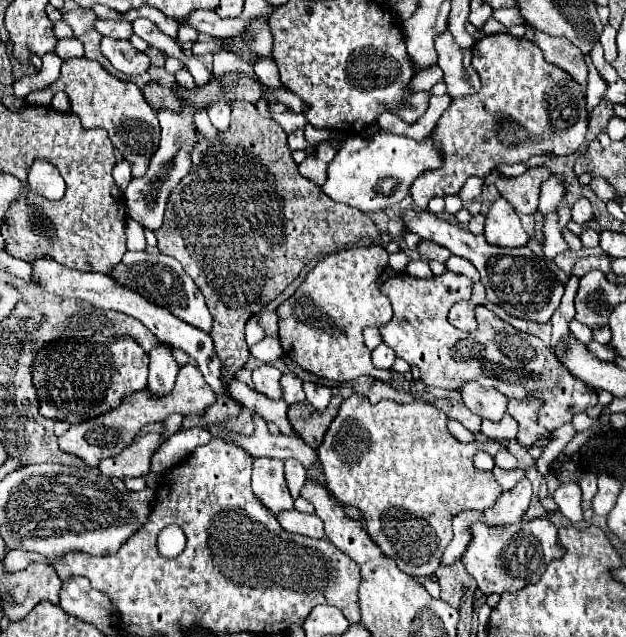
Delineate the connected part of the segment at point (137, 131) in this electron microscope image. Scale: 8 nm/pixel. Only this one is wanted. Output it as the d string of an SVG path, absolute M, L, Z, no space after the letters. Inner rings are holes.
M66 59L62 63L60 77L48 85L46 89L34 91L26 97L28 104L48 106L56 91L66 91L70 97L72 113L76 113L86 129L104 127L110 135L114 147L122 153L122 157L132 165L132 175L142 177L148 169L150 157L156 151L160 141L160 125L156 111L144 101L142 89L132 81L120 81L108 71L102 69L100 63L82 59Z

